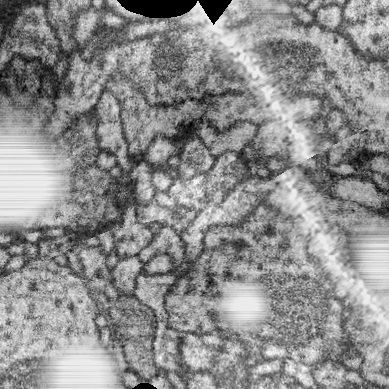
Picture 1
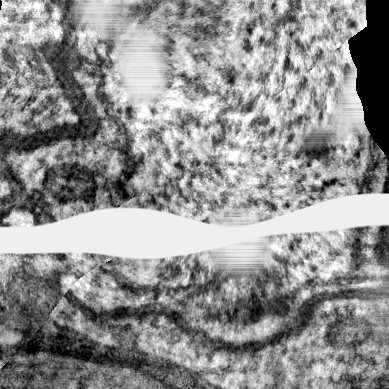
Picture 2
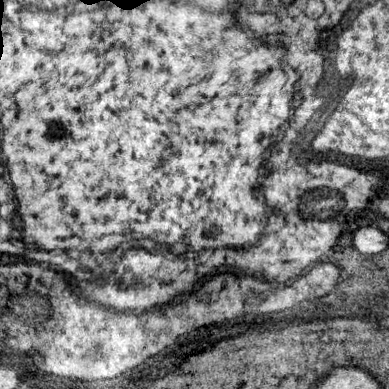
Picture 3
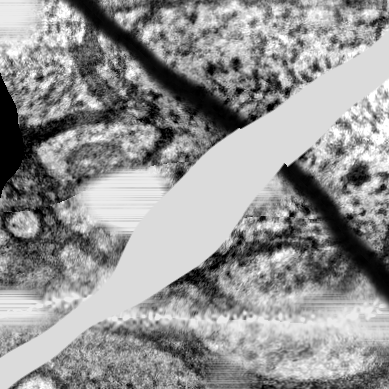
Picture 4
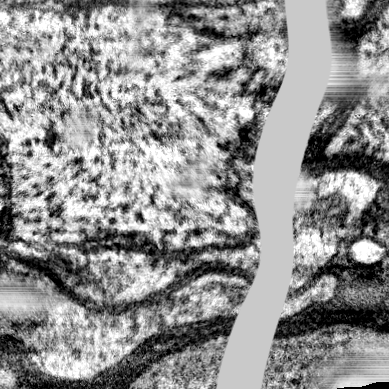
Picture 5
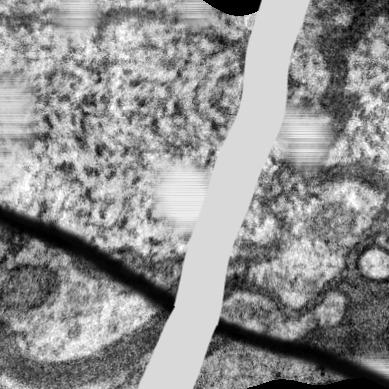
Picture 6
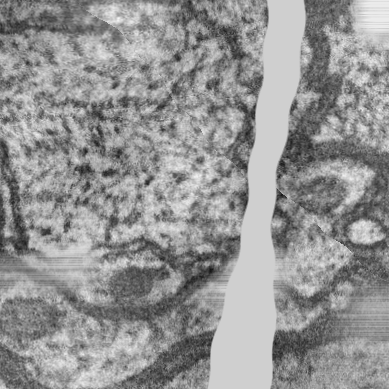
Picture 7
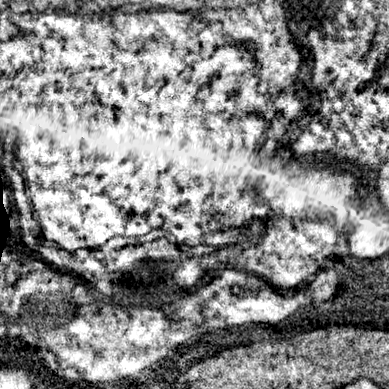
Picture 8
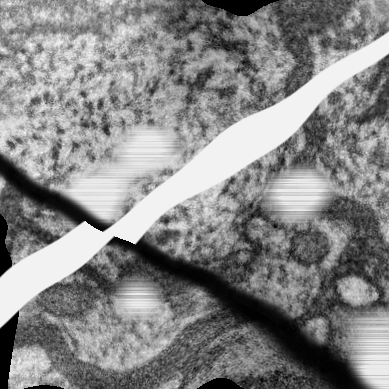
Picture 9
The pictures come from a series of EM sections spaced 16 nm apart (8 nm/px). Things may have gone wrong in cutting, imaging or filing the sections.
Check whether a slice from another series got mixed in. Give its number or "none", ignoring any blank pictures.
1

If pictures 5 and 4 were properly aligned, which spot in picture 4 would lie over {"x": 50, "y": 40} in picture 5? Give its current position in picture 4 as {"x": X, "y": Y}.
{"x": 317, "y": 36}

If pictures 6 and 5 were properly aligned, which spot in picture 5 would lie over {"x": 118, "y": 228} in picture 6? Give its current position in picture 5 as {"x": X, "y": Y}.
{"x": 123, "y": 210}

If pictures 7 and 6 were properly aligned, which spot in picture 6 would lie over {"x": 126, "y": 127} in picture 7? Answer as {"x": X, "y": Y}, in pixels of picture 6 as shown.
{"x": 110, "y": 123}

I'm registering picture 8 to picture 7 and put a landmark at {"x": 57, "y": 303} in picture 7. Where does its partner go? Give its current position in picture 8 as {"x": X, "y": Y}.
{"x": 75, "y": 294}

